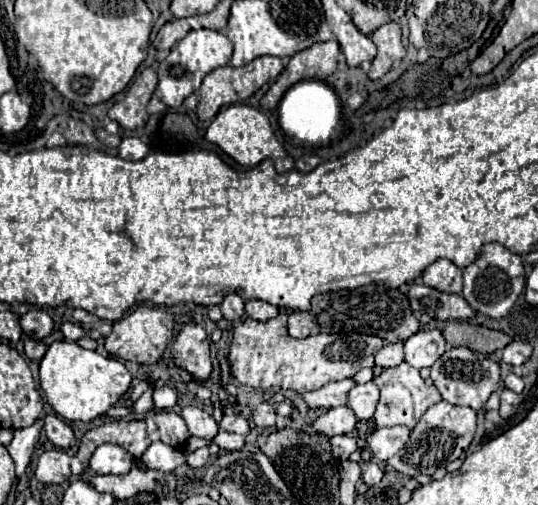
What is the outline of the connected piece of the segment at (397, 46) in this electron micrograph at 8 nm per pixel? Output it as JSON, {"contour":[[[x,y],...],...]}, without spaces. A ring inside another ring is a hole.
{"contour":[[[394,21],[378,27],[370,35],[370,39],[378,47],[378,55],[372,61],[372,69],[368,71],[368,77],[372,81],[376,81],[376,79],[384,77],[390,71],[392,63],[400,61],[406,55],[406,51],[404,51],[404,45],[400,41],[400,25]]]}

